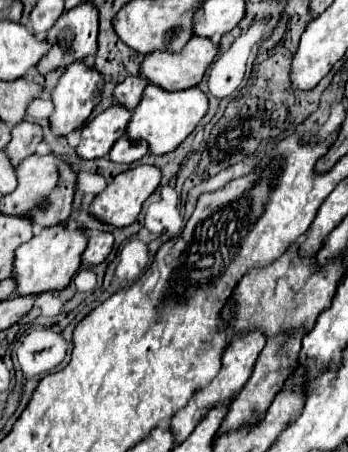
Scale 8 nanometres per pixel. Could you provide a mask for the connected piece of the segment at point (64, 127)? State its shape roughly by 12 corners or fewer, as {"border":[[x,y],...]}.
{"border":[[68,65],[52,91],[50,125],[68,135],[100,103],[104,75]]}

